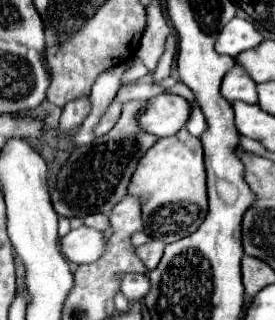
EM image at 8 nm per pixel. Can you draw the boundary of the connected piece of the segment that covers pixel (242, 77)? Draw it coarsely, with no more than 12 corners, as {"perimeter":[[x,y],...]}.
{"perimeter":[[234,65],[222,81],[222,95],[256,103],[256,83]]}

